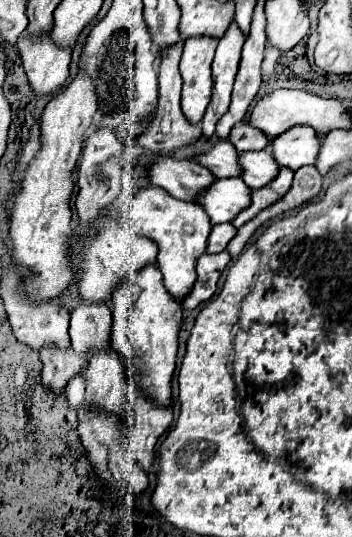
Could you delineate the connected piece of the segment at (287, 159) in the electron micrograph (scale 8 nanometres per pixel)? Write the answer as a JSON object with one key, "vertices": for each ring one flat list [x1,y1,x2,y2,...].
{"vertices":[[294,125,282,135,270,137,270,149,276,163,286,165,292,171,302,165,314,165,318,145,318,135,308,125]]}

